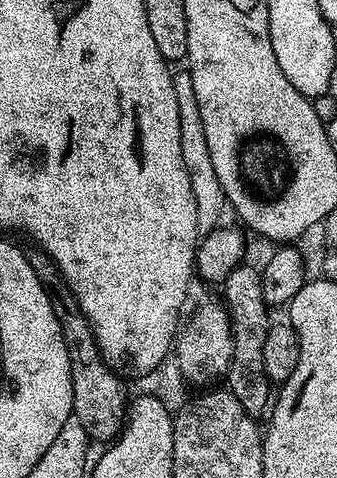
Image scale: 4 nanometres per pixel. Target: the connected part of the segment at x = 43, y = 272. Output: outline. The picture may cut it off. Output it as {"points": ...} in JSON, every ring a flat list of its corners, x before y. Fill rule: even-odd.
{"points":[[38,249,28,250,27,260,29,265,33,265,33,273,37,273,43,283,49,305,53,305,53,314,61,325,61,337,65,337,65,353,69,353,69,373,73,381,73,417,81,421,81,425,85,425,85,433,92,441,114,440,123,430,127,418,129,394,123,388,124,380,103,360,91,323,80,309,75,294,60,275,56,263]]}

